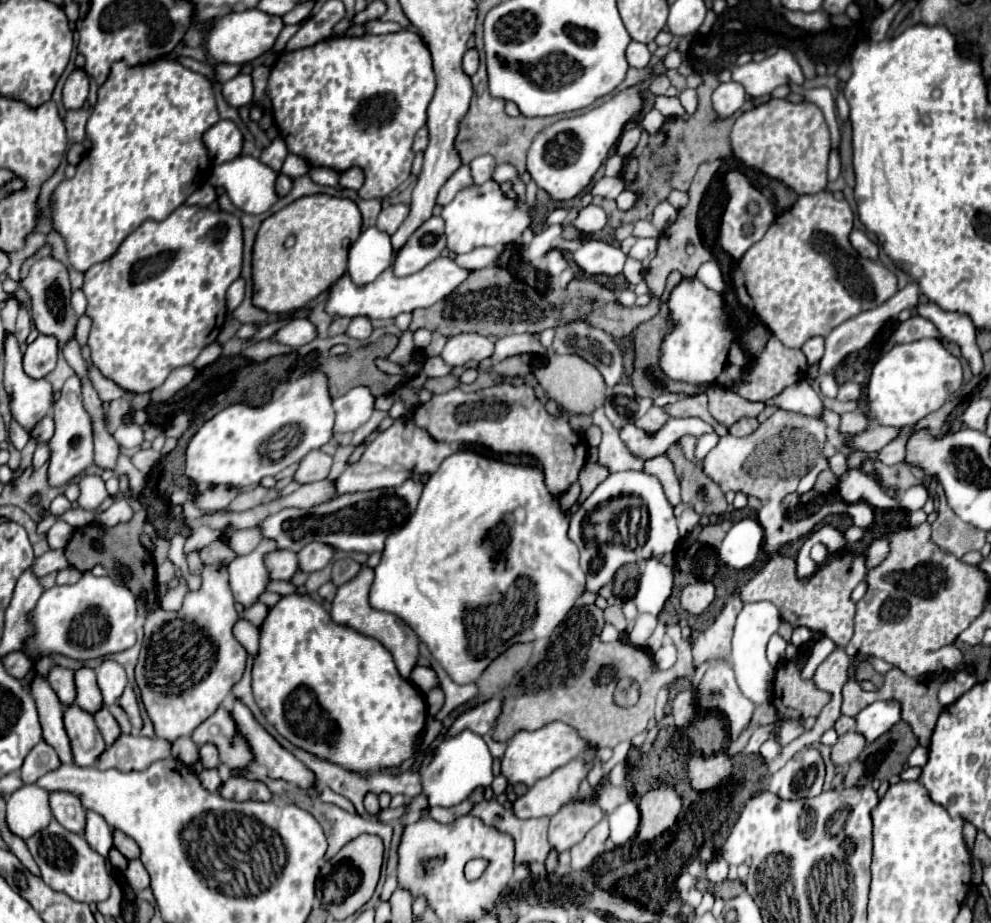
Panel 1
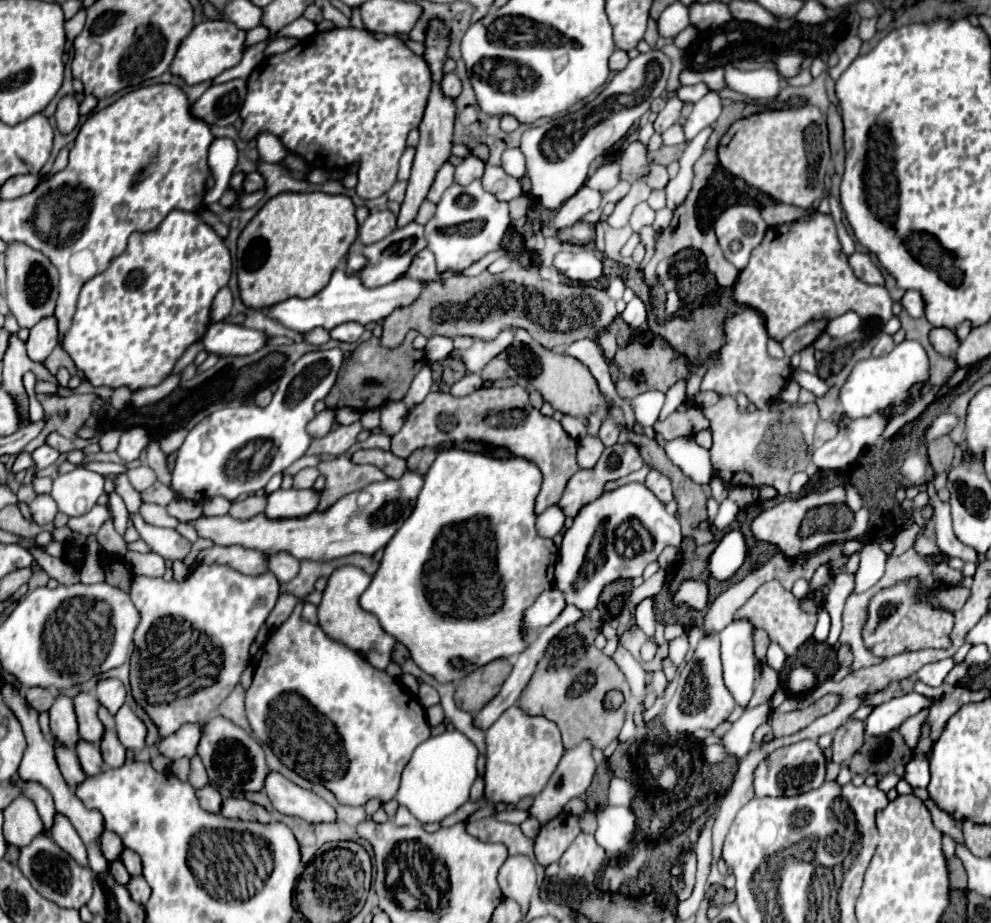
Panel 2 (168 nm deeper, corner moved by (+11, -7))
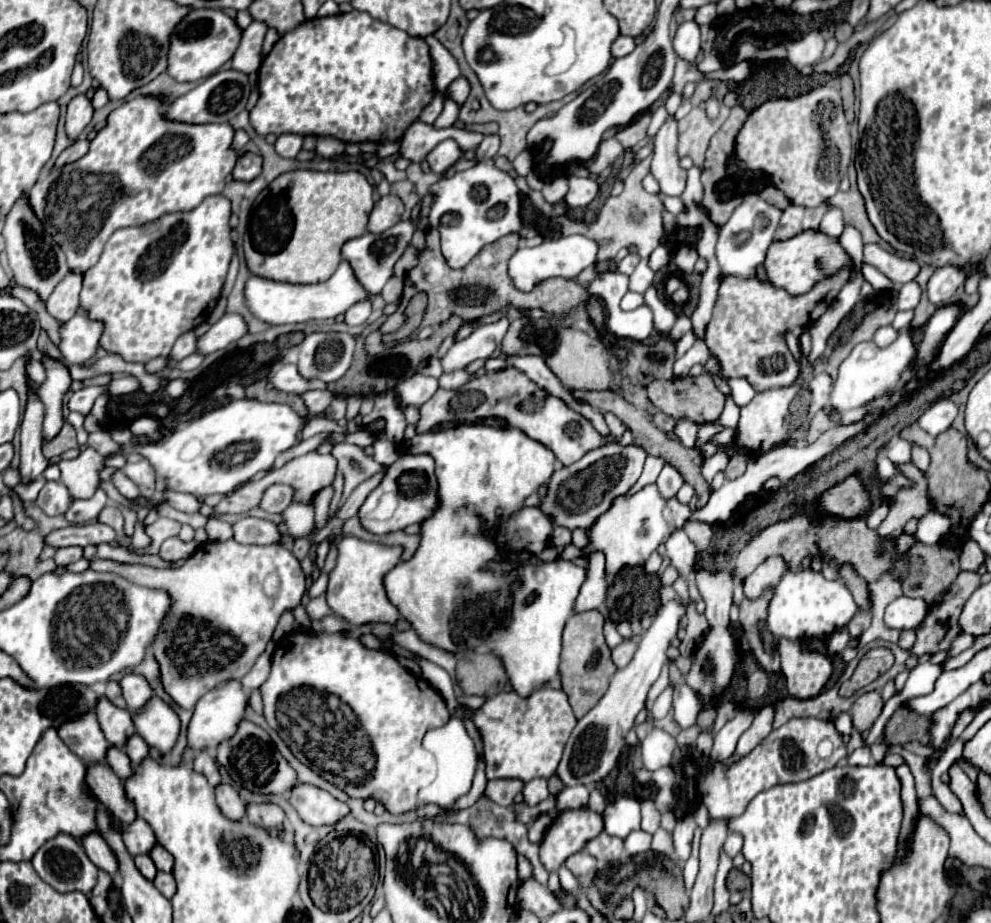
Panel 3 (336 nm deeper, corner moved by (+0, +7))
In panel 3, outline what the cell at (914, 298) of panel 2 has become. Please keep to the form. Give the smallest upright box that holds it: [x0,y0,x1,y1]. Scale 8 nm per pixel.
[927,265,969,305]

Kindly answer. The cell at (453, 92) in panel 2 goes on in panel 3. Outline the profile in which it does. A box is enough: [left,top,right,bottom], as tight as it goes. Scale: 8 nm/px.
[447,77,469,107]

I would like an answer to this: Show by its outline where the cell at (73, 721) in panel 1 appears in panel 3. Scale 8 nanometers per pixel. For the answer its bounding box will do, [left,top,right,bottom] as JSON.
[107,747,135,781]

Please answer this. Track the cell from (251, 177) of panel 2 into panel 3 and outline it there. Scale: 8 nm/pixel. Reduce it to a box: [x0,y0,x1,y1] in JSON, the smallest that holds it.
[233,153,263,181]

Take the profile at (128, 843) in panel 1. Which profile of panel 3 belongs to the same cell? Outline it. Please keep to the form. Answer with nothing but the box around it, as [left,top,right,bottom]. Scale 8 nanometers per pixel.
[149,845,173,873]

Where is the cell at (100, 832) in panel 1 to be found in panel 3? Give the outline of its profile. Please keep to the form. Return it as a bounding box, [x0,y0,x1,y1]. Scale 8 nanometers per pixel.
[123,819,157,855]

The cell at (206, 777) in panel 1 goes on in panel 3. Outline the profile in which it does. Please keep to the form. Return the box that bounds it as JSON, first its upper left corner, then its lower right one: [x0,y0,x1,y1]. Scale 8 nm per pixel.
[215,783,245,821]

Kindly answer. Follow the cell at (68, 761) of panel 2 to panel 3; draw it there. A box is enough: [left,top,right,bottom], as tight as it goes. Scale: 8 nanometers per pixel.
[87,765,137,825]

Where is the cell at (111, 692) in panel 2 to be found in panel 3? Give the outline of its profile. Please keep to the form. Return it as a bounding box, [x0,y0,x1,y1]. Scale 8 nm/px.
[121,673,155,715]

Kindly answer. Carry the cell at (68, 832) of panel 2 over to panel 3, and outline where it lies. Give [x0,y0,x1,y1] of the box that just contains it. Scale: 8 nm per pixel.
[83,833,119,877]

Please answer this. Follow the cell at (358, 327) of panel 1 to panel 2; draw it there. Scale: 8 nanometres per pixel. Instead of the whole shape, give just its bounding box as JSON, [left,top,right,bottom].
[330,323,364,343]

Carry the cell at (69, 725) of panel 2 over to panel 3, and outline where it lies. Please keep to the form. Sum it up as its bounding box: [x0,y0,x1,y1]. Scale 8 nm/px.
[59,713,109,765]

